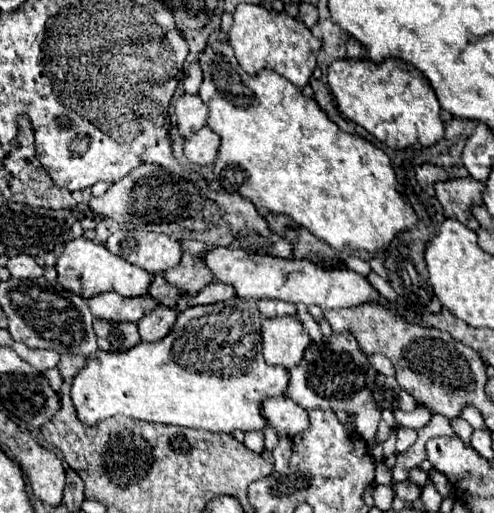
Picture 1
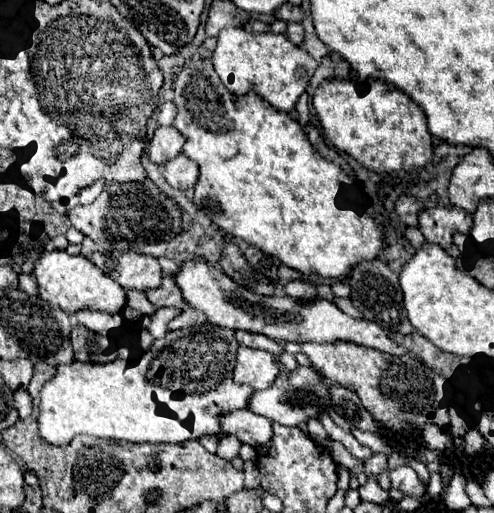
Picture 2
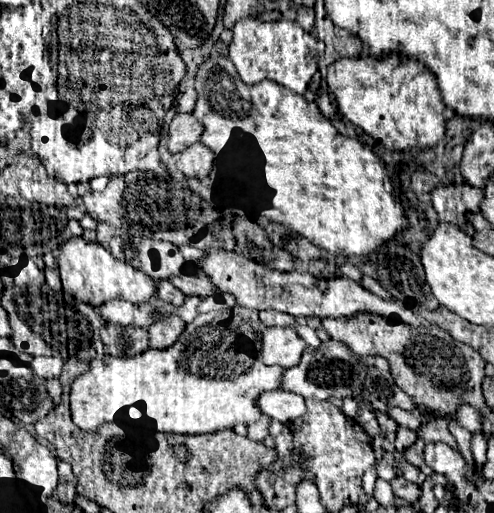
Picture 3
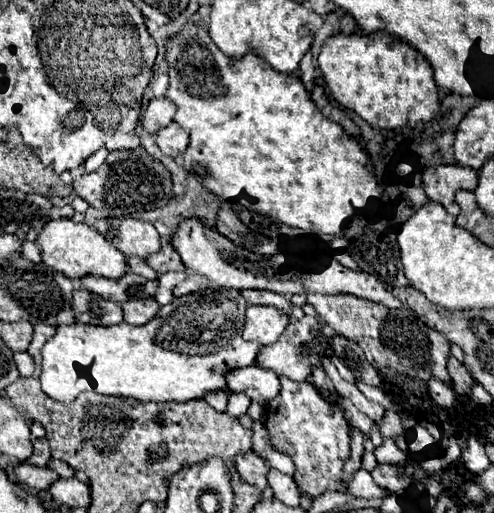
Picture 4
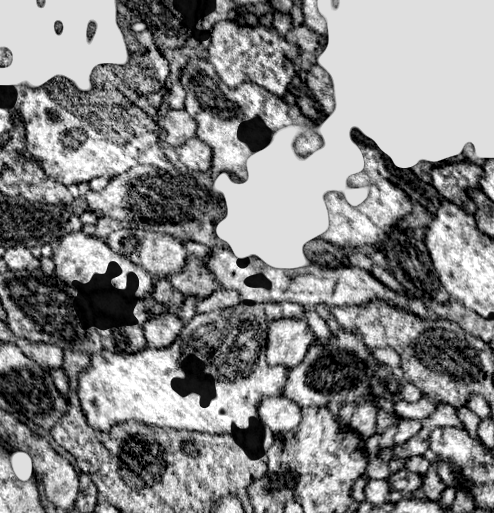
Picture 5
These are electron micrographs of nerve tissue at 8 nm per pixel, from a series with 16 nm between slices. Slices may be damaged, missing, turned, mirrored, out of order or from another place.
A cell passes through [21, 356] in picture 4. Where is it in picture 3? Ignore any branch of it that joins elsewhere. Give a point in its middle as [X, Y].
[54, 386]

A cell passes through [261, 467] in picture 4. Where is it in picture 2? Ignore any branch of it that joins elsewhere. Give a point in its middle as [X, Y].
[244, 512]

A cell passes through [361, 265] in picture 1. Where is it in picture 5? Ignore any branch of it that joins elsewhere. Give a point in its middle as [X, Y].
[364, 262]

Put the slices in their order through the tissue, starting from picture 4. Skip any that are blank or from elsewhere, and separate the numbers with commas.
4, 2, 3, 5, 1

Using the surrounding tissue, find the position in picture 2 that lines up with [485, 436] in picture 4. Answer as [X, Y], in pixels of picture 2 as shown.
[468, 476]

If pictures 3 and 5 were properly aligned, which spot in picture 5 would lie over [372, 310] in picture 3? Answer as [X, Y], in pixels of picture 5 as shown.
[383, 301]

